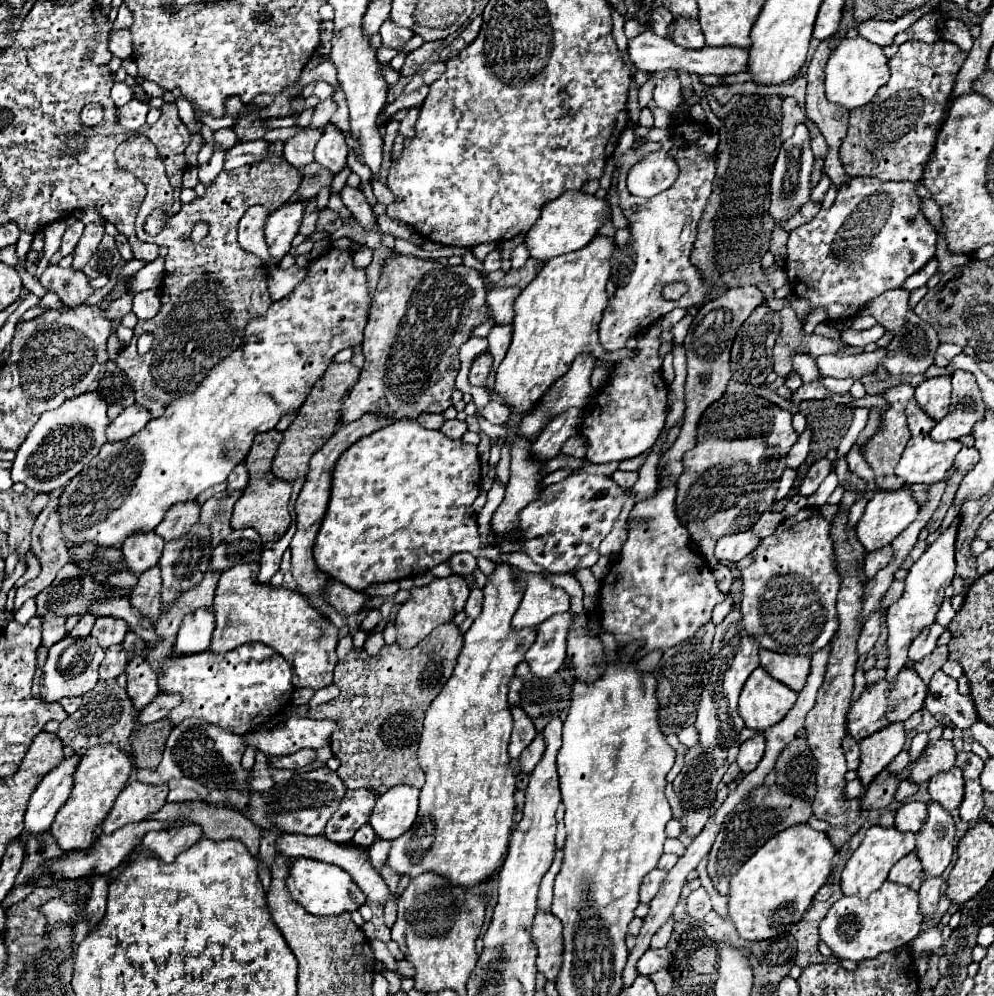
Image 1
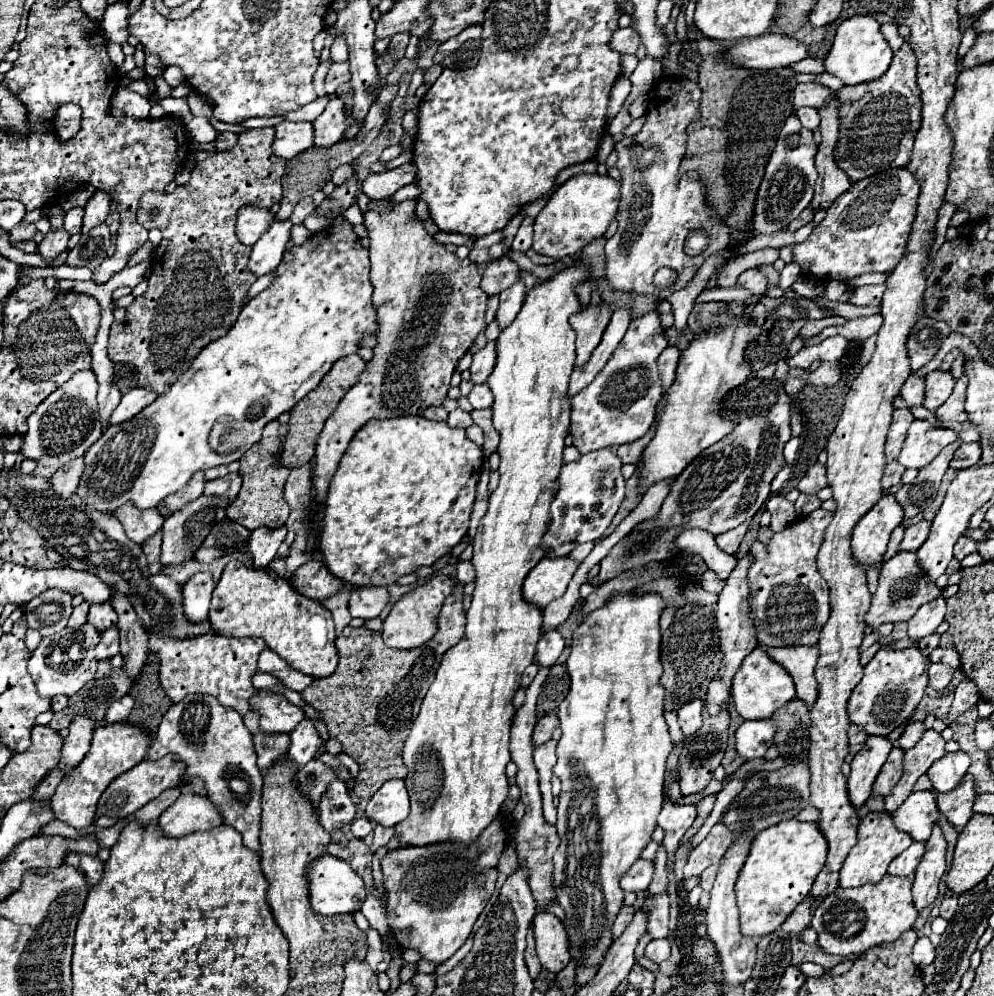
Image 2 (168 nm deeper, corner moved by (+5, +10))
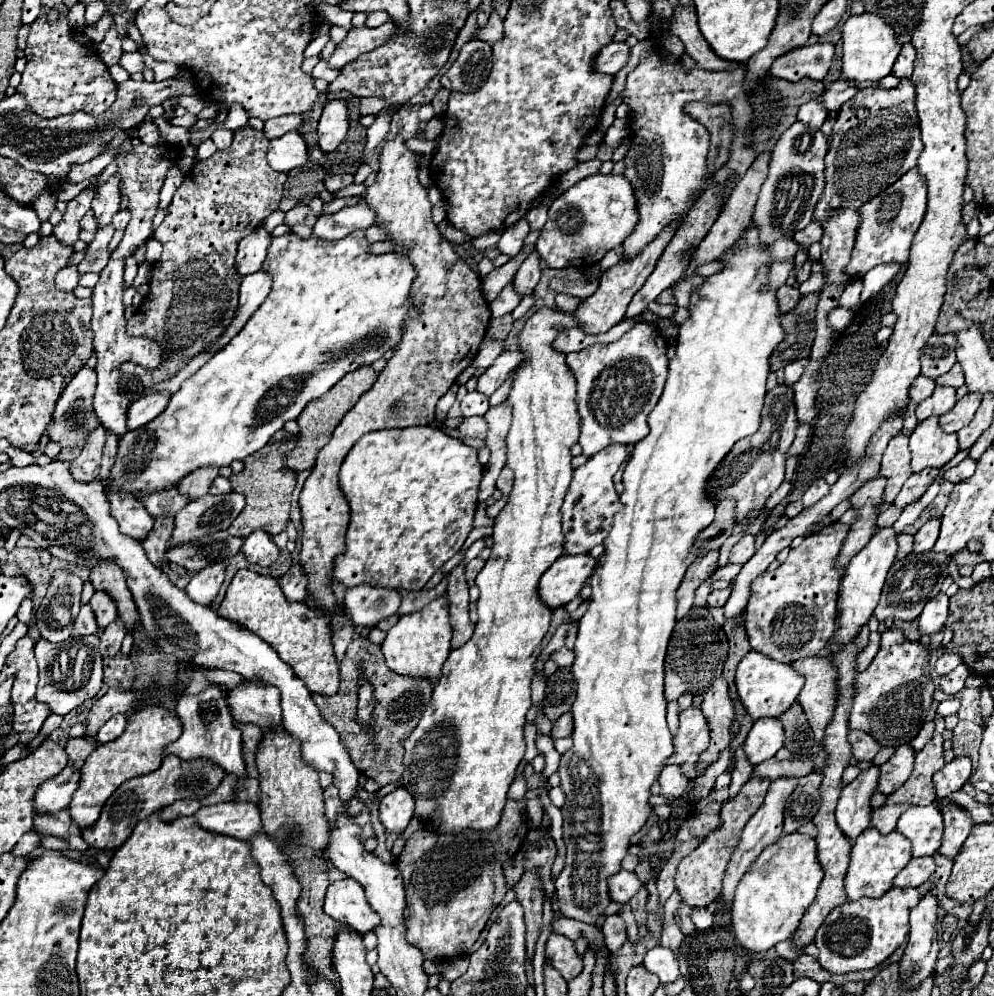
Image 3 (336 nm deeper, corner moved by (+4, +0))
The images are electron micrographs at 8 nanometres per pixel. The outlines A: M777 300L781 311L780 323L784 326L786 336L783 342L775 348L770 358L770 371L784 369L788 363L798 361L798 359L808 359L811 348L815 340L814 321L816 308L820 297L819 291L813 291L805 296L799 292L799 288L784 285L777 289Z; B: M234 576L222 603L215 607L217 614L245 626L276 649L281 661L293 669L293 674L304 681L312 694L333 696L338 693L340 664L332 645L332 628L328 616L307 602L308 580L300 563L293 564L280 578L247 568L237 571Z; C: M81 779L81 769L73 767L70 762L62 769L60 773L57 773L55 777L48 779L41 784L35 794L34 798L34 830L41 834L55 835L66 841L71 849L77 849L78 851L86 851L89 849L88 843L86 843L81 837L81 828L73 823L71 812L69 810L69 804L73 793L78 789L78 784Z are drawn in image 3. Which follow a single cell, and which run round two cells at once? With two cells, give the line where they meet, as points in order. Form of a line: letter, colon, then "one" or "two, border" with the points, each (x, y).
A: two, border (802, 296), (801, 300), (792, 310), (782, 314)
B: two, border (279, 578), (278, 584), (287, 599), (291, 601), (306, 601)
C: two, border (68, 806), (64, 806), (54, 813), (35, 811)

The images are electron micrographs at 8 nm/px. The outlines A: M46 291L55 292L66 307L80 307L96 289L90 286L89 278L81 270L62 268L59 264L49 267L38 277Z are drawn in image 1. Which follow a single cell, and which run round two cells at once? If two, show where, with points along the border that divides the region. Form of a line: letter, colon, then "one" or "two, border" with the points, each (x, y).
A: one

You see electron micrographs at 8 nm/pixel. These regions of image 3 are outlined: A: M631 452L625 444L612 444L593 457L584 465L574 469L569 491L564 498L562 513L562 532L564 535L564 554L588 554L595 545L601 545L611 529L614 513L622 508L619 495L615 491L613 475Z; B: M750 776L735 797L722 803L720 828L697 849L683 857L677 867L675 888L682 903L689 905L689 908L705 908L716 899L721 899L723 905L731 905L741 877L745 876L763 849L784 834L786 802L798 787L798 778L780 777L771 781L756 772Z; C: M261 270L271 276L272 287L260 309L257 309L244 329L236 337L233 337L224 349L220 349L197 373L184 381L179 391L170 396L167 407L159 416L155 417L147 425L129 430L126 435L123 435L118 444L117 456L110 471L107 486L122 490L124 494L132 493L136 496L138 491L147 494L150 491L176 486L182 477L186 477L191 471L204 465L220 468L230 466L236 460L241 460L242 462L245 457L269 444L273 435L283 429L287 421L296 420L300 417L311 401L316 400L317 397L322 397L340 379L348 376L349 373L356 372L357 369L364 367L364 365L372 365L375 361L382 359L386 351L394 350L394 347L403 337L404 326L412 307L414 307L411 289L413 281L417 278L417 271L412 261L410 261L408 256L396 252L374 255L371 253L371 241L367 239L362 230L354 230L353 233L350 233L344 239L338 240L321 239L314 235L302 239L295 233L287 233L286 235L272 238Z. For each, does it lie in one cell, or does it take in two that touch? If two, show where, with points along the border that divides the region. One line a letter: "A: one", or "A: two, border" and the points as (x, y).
A: one
B: two, border (772, 781), (761, 804), (744, 825), (740, 838), (731, 852), (723, 875), (721, 898)
C: one

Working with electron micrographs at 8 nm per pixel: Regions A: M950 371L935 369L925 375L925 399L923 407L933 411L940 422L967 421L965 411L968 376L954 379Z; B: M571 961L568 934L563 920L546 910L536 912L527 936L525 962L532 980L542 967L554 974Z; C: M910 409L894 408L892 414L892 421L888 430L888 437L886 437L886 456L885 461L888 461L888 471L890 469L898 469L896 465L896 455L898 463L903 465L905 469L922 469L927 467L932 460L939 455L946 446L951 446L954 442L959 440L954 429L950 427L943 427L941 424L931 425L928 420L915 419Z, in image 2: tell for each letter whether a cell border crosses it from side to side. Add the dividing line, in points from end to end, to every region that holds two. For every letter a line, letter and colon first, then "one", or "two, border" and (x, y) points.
A: two, border (955, 380), (951, 392), (935, 412)
B: two, border (532, 930), (536, 956), (542, 966)
C: two, border (914, 418), (904, 435), (900, 452)

